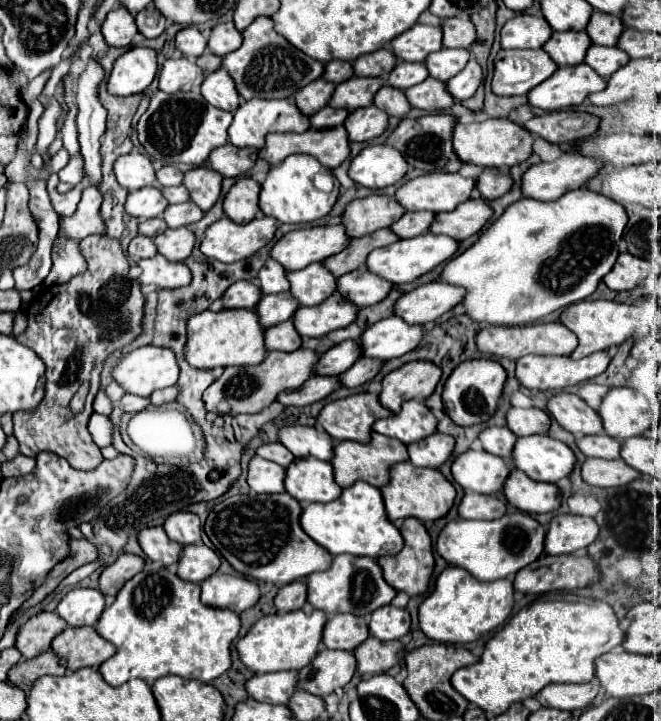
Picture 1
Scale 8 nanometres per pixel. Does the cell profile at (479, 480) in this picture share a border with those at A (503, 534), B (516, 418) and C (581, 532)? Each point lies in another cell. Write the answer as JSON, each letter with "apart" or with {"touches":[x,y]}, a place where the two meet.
{"A":"apart","B":"apart","C":"apart"}

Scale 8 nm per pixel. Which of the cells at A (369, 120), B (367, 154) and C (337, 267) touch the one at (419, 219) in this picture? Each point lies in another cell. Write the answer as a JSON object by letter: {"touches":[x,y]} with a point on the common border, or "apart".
{"A":"apart","B":"apart","C":{"touches":[394,233]}}

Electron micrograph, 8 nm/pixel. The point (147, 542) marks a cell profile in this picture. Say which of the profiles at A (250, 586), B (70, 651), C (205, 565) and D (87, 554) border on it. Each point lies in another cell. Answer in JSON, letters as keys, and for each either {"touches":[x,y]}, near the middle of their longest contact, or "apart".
{"A":"apart","B":"apart","C":{"touches":[180,554]},"D":"apart"}

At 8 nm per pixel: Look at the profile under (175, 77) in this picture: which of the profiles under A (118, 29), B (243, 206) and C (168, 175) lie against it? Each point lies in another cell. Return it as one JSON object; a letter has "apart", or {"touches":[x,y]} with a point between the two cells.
{"A":"apart","B":"apart","C":"apart"}

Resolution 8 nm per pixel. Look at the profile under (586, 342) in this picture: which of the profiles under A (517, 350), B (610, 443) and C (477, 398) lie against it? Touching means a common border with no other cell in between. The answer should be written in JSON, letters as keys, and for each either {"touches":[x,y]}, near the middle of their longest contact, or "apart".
{"A":{"touches":[573,332]},"B":"apart","C":"apart"}

